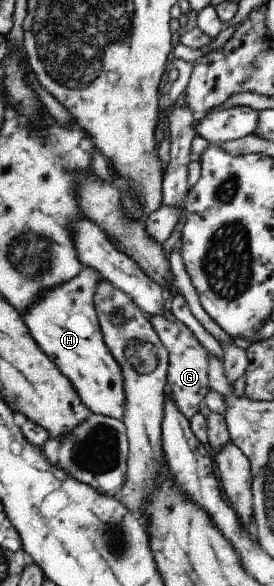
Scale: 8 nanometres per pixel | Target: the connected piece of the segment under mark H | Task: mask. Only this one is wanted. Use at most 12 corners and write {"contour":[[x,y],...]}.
{"contour":[[85,267],[24,318],[93,413],[124,420],[124,369]]}

